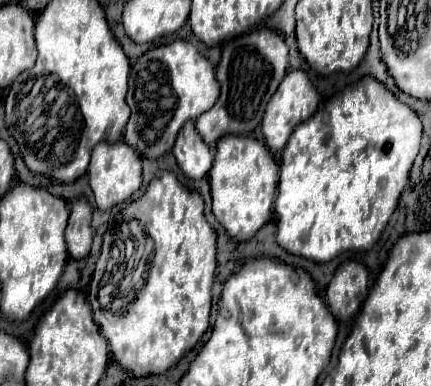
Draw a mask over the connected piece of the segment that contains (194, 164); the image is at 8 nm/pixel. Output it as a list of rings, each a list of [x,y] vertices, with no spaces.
[[[187,121],[179,131],[179,137],[173,147],[173,155],[177,159],[177,165],[183,169],[183,173],[189,179],[199,181],[209,175],[213,155],[209,147],[203,143],[203,139],[199,137],[199,133],[195,131],[193,121]]]

